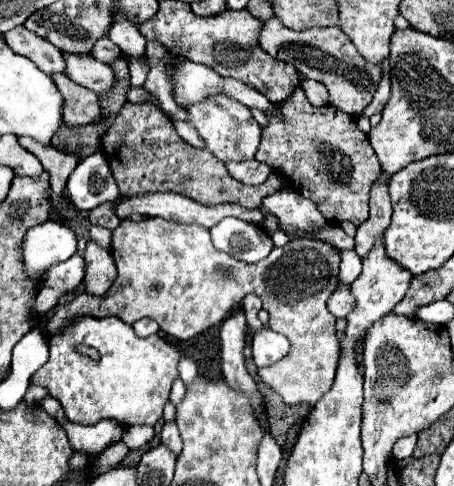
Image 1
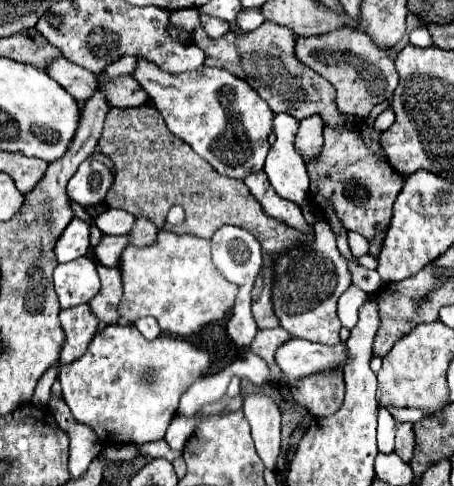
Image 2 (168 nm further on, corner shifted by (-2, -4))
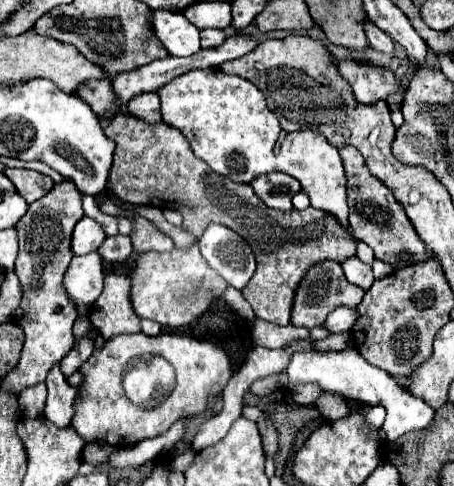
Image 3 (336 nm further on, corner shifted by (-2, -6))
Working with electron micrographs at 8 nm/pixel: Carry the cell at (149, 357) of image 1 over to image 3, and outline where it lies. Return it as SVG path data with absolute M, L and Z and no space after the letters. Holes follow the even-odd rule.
M143 332L123 334L107 340L103 348L93 350L91 358L83 364L81 372L85 374L85 380L79 386L73 428L87 442L103 442L121 448L133 446L147 438L155 438L167 432L177 420L205 412L207 400L211 396L221 396L225 384L233 374L231 360L225 354L225 350L211 344L210 340L185 334L145 336Z

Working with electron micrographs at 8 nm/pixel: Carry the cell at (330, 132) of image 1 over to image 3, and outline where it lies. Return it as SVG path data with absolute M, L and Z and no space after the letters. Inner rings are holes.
M345 146L339 150L339 154L343 158L345 172L347 172L349 224L351 224L351 232L355 234L355 238L371 246L377 260L389 262L391 266L395 266L403 254L409 256L413 264L425 262L429 258L429 252L423 246L421 238L415 234L415 228L411 226L411 222L407 222L407 214L403 206L395 202L395 196L391 194L391 190L383 186L383 182L379 182L375 176L371 176L359 150L355 150L353 146Z

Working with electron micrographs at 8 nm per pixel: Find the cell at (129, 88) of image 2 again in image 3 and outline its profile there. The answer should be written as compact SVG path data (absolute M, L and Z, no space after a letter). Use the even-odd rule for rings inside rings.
M155 92L139 94L137 98L127 102L127 108L133 116L143 118L149 124L159 124L161 122L161 104L159 104L159 96Z

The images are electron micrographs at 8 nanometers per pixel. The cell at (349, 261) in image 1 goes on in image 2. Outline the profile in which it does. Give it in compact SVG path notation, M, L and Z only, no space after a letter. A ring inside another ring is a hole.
M351 284L341 294L337 314L339 314L339 320L341 320L341 324L345 328L353 328L355 326L355 322L357 322L357 310L365 302L365 298L367 298L367 294L359 286L355 286L355 284Z

